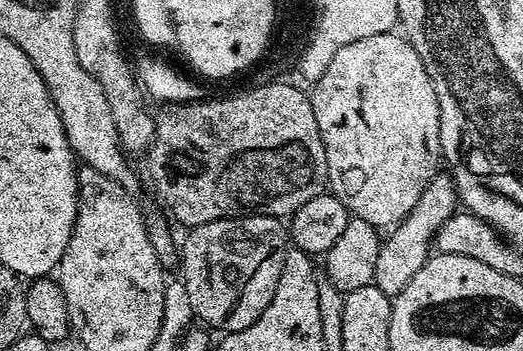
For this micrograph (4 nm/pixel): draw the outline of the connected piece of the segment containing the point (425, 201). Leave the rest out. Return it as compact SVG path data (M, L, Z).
M436 175L424 187L424 195L416 199L416 207L403 221L398 222L385 234L384 240L379 244L378 254L376 255L376 271L374 272L373 284L384 291L391 299L404 287L408 287L408 279L424 267L424 263L429 261L432 256L432 246L434 236L444 227L444 223L459 208L460 202L458 192L454 186L454 181L448 175Z

